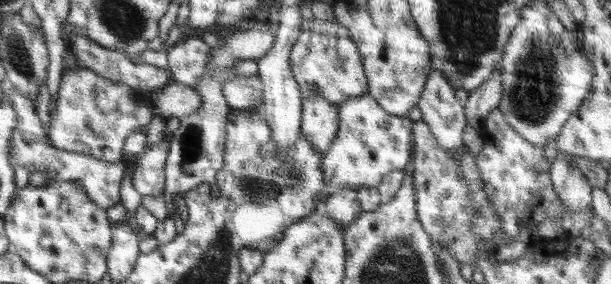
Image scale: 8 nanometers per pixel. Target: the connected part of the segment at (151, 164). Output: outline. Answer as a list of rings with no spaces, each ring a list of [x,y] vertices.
[[[163,139],[153,148],[138,155],[137,168],[133,172],[133,188],[142,196],[157,196],[163,193],[165,184],[164,166],[170,144]]]

